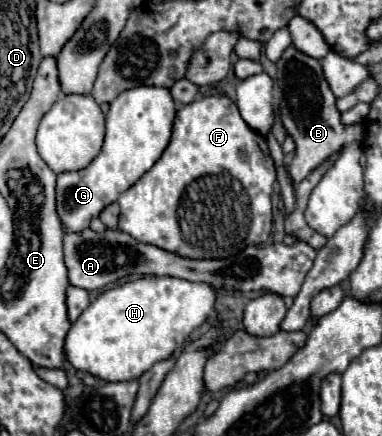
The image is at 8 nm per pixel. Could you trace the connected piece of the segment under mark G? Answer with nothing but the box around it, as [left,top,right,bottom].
[56,86,176,232]

